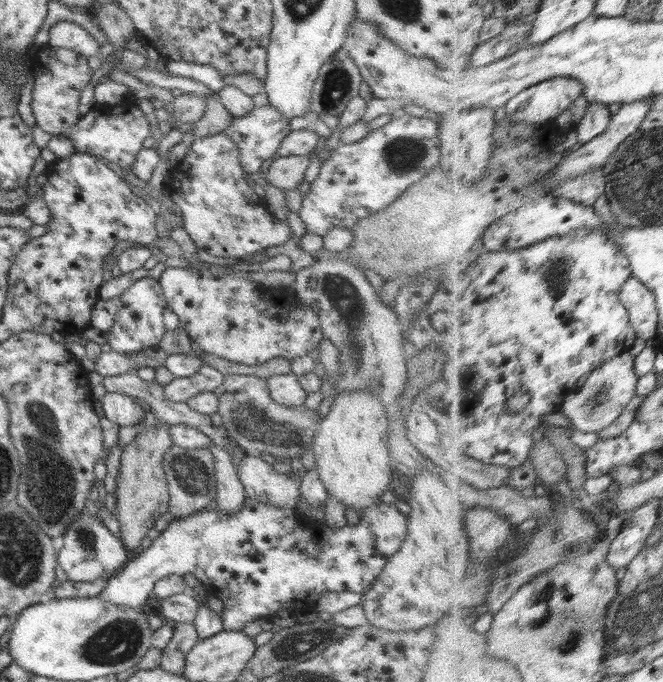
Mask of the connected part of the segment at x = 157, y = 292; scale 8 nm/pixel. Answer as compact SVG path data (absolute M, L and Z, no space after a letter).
M150 278L138 280L133 286L126 289L119 299L121 307L117 312L115 323L109 331L103 332L111 350L120 354L134 354L146 348L158 347L160 340L166 334L163 312L167 307L158 280Z

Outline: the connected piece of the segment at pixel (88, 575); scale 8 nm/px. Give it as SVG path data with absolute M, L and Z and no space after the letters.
M86 511L64 530L62 542L64 546L57 553L57 564L74 582L110 578L121 570L132 556L100 519L90 516Z

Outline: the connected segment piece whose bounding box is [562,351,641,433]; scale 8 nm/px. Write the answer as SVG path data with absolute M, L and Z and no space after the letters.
M628 351L606 362L591 374L576 394L567 398L562 411L576 428L583 432L599 433L620 418L638 394L638 382L641 376L636 370L637 357Z

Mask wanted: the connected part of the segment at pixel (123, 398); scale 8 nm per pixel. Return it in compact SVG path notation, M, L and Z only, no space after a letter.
M106 393L101 399L105 417L119 427L133 427L145 418L145 406L122 393Z

